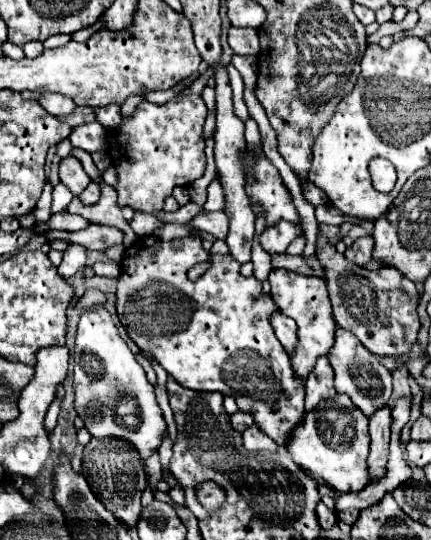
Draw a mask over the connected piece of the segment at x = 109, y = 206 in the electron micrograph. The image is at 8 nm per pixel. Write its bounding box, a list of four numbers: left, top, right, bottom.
[67,184,138,248]

